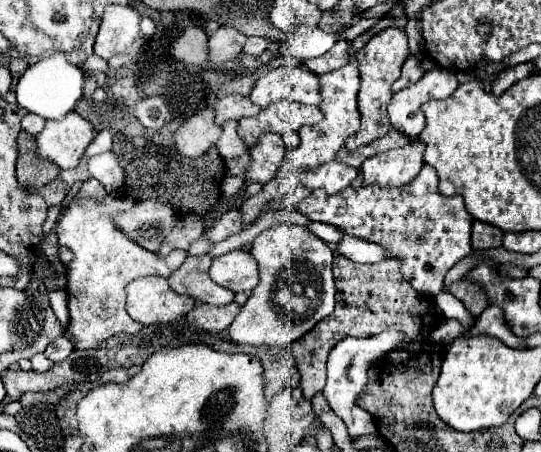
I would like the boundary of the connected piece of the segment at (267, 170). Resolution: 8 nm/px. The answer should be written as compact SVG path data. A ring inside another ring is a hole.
M267 132L249 150L249 156L251 156L251 162L245 170L245 178L251 182L267 184L275 176L277 166L281 166L281 162L285 160L287 148L283 146L279 134Z

